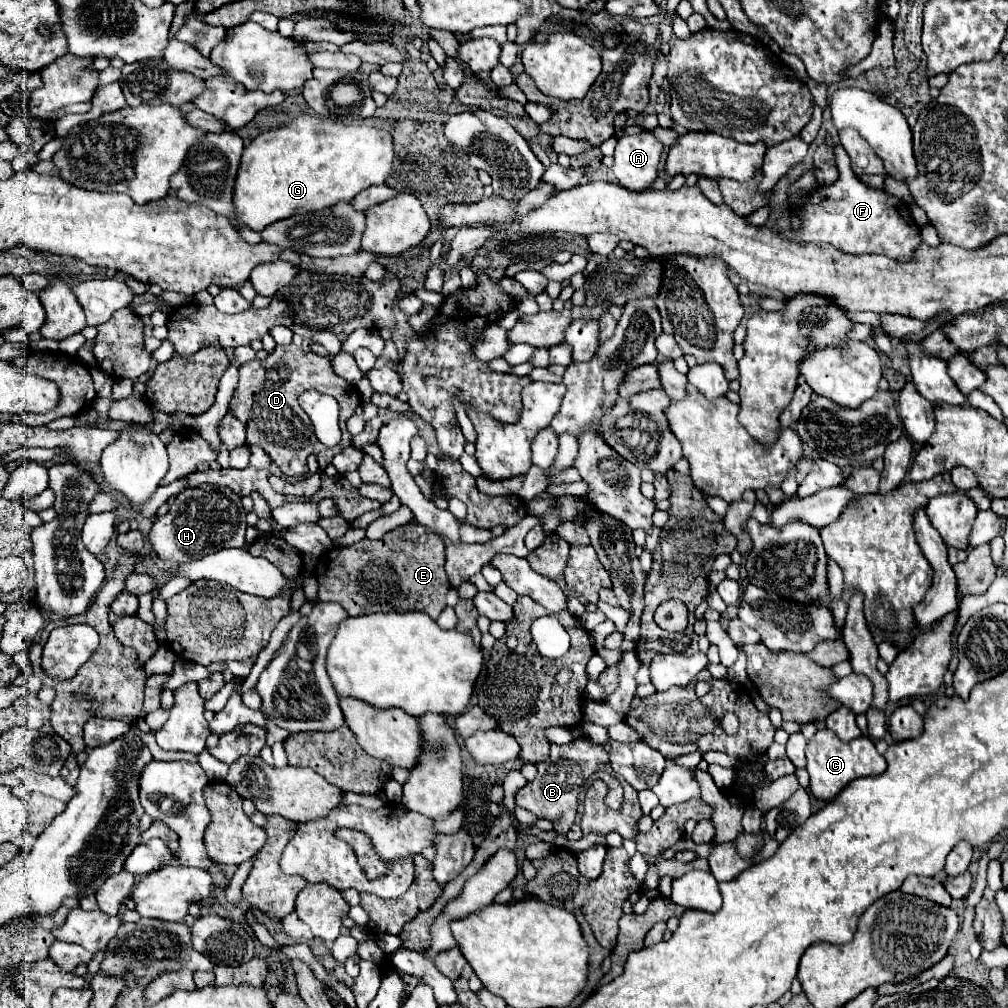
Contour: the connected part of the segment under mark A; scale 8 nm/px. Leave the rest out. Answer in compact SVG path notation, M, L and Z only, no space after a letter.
M649 132L637 136L623 136L615 148L613 174L619 184L633 192L649 190L659 174L659 160L663 144Z

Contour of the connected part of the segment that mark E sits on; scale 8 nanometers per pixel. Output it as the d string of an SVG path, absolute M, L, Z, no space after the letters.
M405 524L387 532L379 546L377 540L367 538L353 546L335 546L319 558L315 578L319 582L319 600L341 604L349 616L419 610L437 620L447 606L445 594L451 588L445 574L445 544L419 524Z

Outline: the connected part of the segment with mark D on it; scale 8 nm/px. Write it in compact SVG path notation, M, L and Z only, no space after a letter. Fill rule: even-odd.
M289 344L289 346L277 346L265 360L255 358L239 368L239 384L233 392L229 410L239 422L245 424L249 446L261 446L271 456L271 460L275 460L283 468L287 476L303 476L307 474L307 456L311 452L317 452L319 468L323 470L333 460L335 454L351 446L351 434L345 422L353 416L359 404L361 398L357 388L335 374L329 356L305 352L303 348ZM307 388L317 388L319 392L335 396L335 400L341 406L343 440L335 448L327 448L315 438L311 430L311 420L297 404L297 396Z

